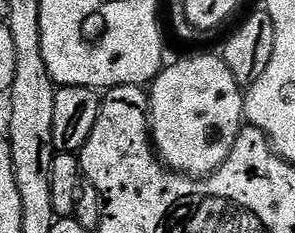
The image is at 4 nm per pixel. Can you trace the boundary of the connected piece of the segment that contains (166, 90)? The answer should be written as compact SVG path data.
M197 54L194 58L185 58L182 62L177 62L174 66L166 65L161 73L153 79L151 89L148 91L149 96L149 132L153 139L153 149L157 152L157 157L173 171L174 174L184 174L191 178L206 178L208 174L213 174L231 156L231 148L239 136L245 117L245 95L243 88L235 80L231 68L227 68L224 57L213 54Z

